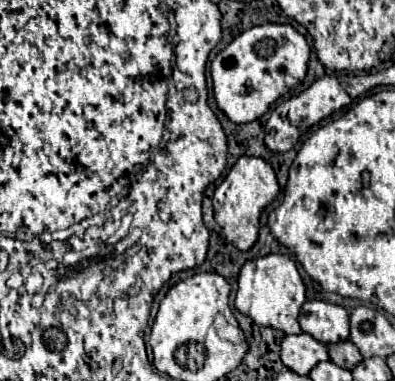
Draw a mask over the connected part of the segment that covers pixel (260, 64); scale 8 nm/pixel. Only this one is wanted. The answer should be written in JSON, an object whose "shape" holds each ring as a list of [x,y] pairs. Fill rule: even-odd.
{"shape":[[[265,23],[251,27],[243,31],[239,37],[235,37],[223,51],[217,53],[217,57],[211,61],[211,81],[215,91],[215,101],[219,109],[233,121],[233,123],[249,123],[259,119],[281,95],[285,95],[289,89],[285,85],[285,77],[291,75],[295,79],[303,79],[307,73],[311,47],[307,39],[291,25],[283,23]]]}

